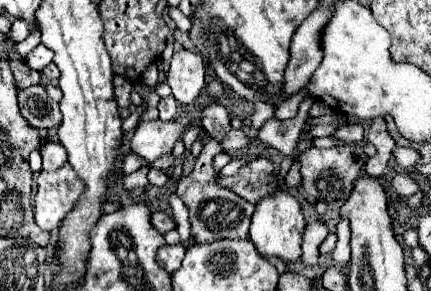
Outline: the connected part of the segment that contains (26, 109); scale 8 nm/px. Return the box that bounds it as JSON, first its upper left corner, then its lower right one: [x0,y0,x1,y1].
[19,86,63,130]

